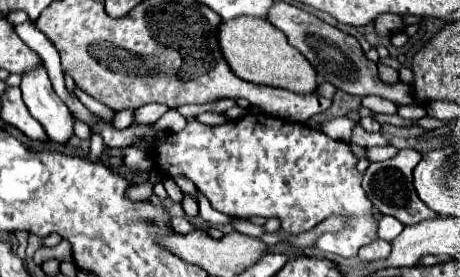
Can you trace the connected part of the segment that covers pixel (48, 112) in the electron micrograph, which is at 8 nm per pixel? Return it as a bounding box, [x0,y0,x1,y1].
[22,67,74,143]

